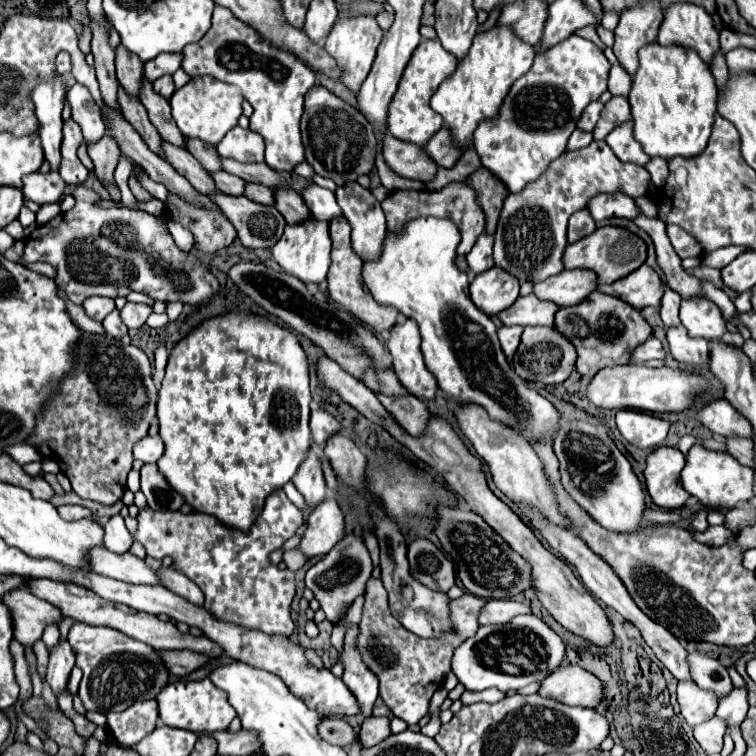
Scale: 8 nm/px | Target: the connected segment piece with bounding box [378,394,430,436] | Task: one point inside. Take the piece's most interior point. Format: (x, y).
(411, 413)

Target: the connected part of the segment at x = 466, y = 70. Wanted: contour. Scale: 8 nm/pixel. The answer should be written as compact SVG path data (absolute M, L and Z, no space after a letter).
M494 26L474 36L470 52L458 62L454 74L440 84L430 100L430 106L444 118L458 146L472 146L472 134L478 122L498 114L498 108L510 86L530 70L534 56L534 46L520 40L508 26Z

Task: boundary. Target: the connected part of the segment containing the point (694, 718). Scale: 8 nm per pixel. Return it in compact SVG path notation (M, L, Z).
M684 680L678 682L678 704L686 722L690 726L696 726L714 716L718 696L714 692L698 688L692 680Z

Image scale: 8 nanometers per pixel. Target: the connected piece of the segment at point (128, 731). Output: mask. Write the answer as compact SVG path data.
M156 700L136 702L122 712L108 712L108 728L120 744L136 746L144 736L156 728L158 704Z

